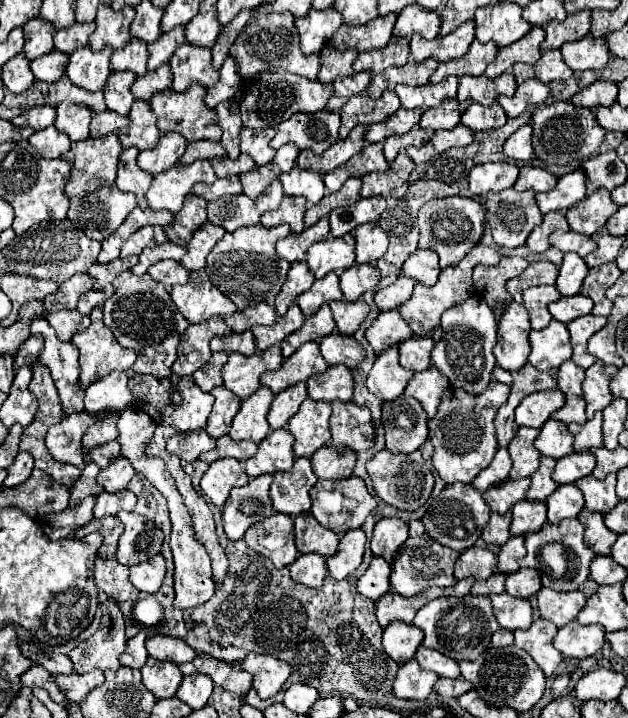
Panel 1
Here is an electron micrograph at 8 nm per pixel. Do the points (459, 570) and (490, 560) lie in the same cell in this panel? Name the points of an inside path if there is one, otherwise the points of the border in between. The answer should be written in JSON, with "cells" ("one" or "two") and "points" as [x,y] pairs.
{"cells":"one","points":[[474,565]]}

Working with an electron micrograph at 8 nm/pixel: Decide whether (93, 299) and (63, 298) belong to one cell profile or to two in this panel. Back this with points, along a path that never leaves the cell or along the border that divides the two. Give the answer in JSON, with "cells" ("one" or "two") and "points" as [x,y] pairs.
{"cells":"two","points":[[77,309],[77,304],[78,301],[81,299],[81,296],[85,295],[86,293],[88,293],[88,291],[91,291],[93,288]]}

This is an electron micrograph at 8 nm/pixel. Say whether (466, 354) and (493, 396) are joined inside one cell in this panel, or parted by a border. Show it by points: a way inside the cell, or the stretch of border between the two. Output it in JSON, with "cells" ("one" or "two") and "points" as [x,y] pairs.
{"cells":"two","points":[[451,386],[464,390],[470,395],[481,395],[492,379]]}

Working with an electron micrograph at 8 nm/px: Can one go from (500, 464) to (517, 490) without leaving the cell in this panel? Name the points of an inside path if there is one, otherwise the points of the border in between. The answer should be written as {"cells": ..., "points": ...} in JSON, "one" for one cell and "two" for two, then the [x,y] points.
{"cells":"two","points":[[481,492],[489,491],[492,487],[505,483],[509,478]]}

